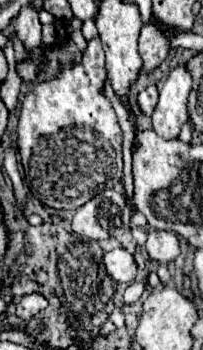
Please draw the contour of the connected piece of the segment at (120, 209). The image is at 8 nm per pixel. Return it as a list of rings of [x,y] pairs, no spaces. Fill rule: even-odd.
[[[116,190],[100,192],[76,210],[72,230],[90,240],[122,236],[126,230],[130,230],[130,210],[124,196]]]

